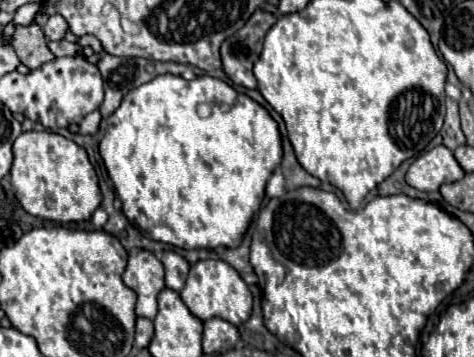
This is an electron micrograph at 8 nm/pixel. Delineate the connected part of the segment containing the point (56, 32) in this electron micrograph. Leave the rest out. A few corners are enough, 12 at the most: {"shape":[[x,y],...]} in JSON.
{"shape":[[51,16],[43,26],[49,40],[61,40],[67,32],[63,16]]}

